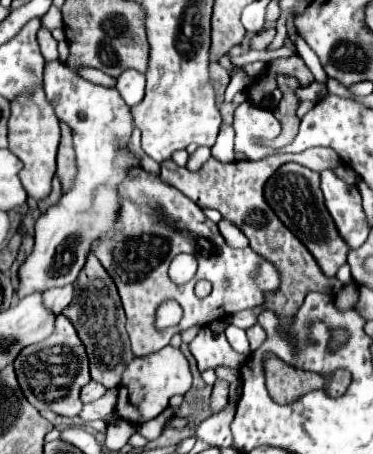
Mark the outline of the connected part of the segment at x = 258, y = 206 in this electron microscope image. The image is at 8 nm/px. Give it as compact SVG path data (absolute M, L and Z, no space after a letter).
M309 148L301 154L277 152L263 160L247 160L247 162L231 162L231 164L221 164L215 158L209 158L203 164L203 168L197 172L179 168L173 160L167 160L165 164L161 164L161 180L173 188L179 188L197 206L215 208L223 214L223 218L233 220L233 224L237 224L241 232L245 232L245 236L249 238L249 246L257 250L257 254L261 254L263 258L277 264L277 270L281 272L281 288L277 290L277 296L269 296L269 304L265 304L265 310L273 310L287 324L309 292L315 290L315 292L325 292L325 294L335 296L343 288L343 284L337 278L329 278L321 272L311 252L301 244L301 240L297 240L281 224L281 220L277 220L273 210L265 204L265 198L263 198L265 180L285 162L299 162L301 166L307 166L317 172L325 168L337 168L341 164L339 156L329 148Z

